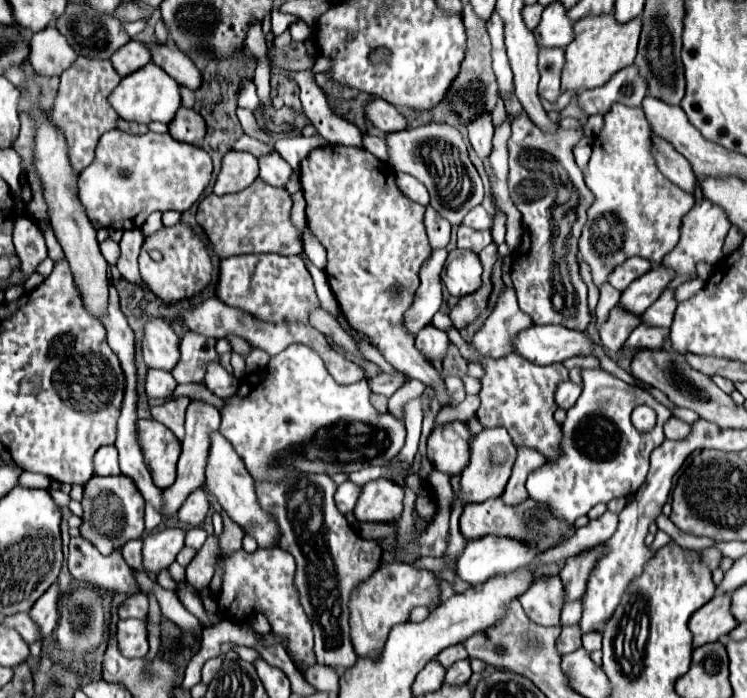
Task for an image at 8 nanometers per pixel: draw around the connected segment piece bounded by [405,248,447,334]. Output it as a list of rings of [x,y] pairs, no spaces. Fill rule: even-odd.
[[[437,248],[437,250],[431,250],[429,260],[425,260],[421,266],[421,272],[419,272],[421,286],[417,288],[413,306],[405,312],[405,326],[411,334],[417,334],[425,324],[429,324],[429,320],[441,306],[443,286],[441,286],[439,274],[443,270],[445,258],[447,258],[447,248]]]

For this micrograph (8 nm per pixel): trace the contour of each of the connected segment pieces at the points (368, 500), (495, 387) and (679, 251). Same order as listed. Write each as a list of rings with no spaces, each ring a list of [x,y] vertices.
[[[373,480],[363,486],[363,494],[355,506],[355,518],[359,522],[391,524],[401,518],[405,492],[399,484],[389,480]]]
[[[449,330],[449,340],[459,348],[461,356],[467,362],[477,362],[483,368],[483,378],[481,378],[481,406],[477,410],[477,418],[483,428],[495,428],[503,426],[515,446],[525,446],[525,448],[535,448],[541,452],[547,460],[557,460],[561,456],[561,424],[555,422],[553,412],[557,410],[555,404],[555,390],[557,386],[567,380],[567,368],[563,364],[551,364],[551,366],[537,366],[529,360],[525,360],[519,354],[509,354],[501,360],[489,360],[477,354],[477,350],[465,342],[457,330]]]
[[[707,198],[701,200],[701,204],[695,204],[681,220],[681,238],[679,244],[665,256],[663,264],[673,268],[675,274],[695,274],[695,264],[697,262],[709,262],[709,264],[717,264],[723,258],[723,240],[729,232],[731,224],[729,218],[725,214],[725,210],[713,202],[709,202]]]

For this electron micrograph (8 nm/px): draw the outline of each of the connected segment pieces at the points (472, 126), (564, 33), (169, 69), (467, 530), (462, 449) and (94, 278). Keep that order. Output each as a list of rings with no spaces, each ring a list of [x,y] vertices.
[[[481,112],[479,116],[473,116],[469,122],[467,122],[467,130],[469,130],[469,140],[475,148],[475,152],[479,154],[479,158],[485,158],[491,154],[493,146],[491,146],[491,140],[493,140],[493,122],[491,122],[491,114],[489,112]]]
[[[553,2],[543,10],[533,34],[539,48],[565,48],[573,40],[573,22],[567,18],[567,10]]]
[[[149,44],[151,62],[163,68],[169,76],[173,76],[181,86],[197,90],[201,86],[201,74],[195,64],[177,48],[167,44]]]
[[[491,498],[487,502],[481,504],[465,504],[461,520],[459,520],[459,530],[463,534],[463,538],[475,540],[487,534],[497,534],[497,536],[513,536],[519,540],[529,540],[529,542],[537,542],[539,550],[547,550],[553,542],[557,542],[565,530],[569,530],[569,524],[561,524],[557,518],[549,516],[549,510],[541,504],[537,504],[535,500],[525,500],[525,504],[519,504],[517,508],[509,508],[503,504],[501,498]]]
[[[463,422],[437,426],[427,438],[427,458],[431,466],[449,476],[461,474],[469,462],[471,432]]]
[[[45,118],[37,120],[37,136],[35,136],[35,168],[45,186],[45,200],[49,204],[49,216],[53,232],[65,252],[65,260],[69,262],[73,280],[85,304],[85,310],[99,322],[103,322],[109,302],[109,278],[107,278],[107,262],[99,252],[99,242],[95,238],[95,228],[91,226],[87,212],[77,196],[77,174],[69,168],[67,144],[61,132],[53,128],[53,124]]]

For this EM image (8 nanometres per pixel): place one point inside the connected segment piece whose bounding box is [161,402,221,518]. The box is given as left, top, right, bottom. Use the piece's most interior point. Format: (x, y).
(202, 419)

